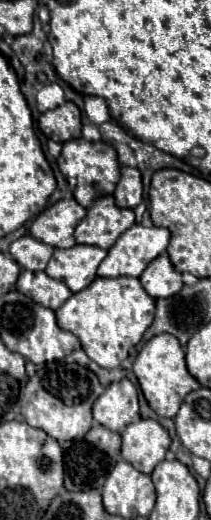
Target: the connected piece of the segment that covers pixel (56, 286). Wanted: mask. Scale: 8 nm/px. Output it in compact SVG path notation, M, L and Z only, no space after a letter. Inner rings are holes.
M22 271L16 289L48 309L58 309L72 295L62 281L48 277L44 271Z

